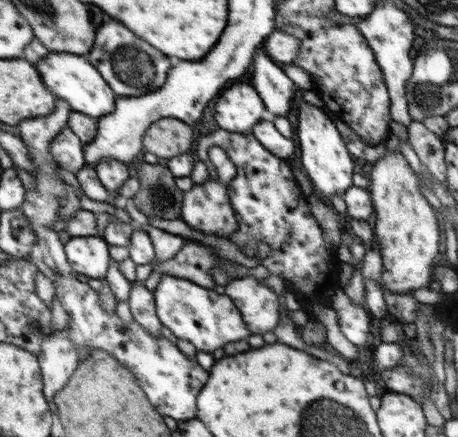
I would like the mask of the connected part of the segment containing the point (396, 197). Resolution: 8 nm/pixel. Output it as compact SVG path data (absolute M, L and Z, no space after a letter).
M400 149L389 150L373 163L369 192L374 217L371 220L376 248L382 256L380 285L396 294L412 294L430 282L434 258L440 250L440 228L436 211L420 191L420 181Z

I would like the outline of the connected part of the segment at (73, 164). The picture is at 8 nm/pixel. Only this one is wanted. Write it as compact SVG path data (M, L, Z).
M68 126L52 139L49 151L58 166L75 175L86 164L84 143Z

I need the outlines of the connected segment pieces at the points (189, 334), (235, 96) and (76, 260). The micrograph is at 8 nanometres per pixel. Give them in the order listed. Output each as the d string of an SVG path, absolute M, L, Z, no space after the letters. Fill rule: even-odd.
M162 273L153 295L161 323L167 326L177 339L188 340L194 344L198 351L213 353L228 342L246 340L252 334L233 299L229 295L216 293L213 288L207 289L198 283L190 282L190 279Z
M248 84L222 90L216 97L213 115L220 129L233 133L250 133L261 120L273 120L261 95Z
M72 237L65 244L65 253L71 270L89 278L101 279L110 270L108 244L102 237Z

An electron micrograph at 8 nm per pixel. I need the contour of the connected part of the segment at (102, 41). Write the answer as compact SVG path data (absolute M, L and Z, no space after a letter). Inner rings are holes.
M110 20L102 26L102 34L97 33L95 45L86 57L101 71L105 81L118 96L138 97L162 89L167 81L166 74L172 68L168 56L164 56L148 42L140 40L136 34L132 34L126 26L122 26L116 20Z

